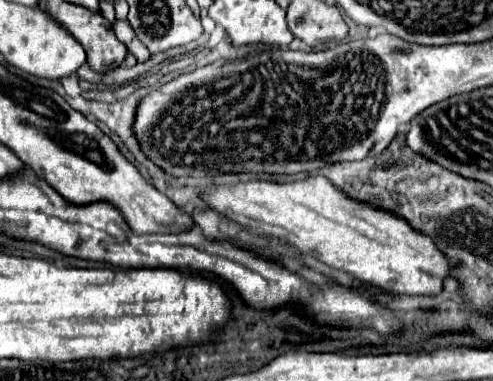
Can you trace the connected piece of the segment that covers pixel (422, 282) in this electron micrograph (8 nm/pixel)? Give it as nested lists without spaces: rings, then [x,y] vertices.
[[[312,175],[300,181],[288,183],[272,183],[272,181],[248,181],[236,185],[212,185],[202,191],[202,201],[222,213],[224,217],[236,221],[242,227],[256,229],[266,237],[276,237],[288,241],[292,247],[300,249],[304,255],[312,255],[324,261],[330,267],[342,269],[356,277],[358,281],[384,289],[396,295],[440,295],[444,291],[444,281],[450,277],[448,257],[434,245],[434,241],[416,231],[406,219],[386,211],[382,207],[374,207],[372,203],[358,201],[330,183],[324,175]]]

